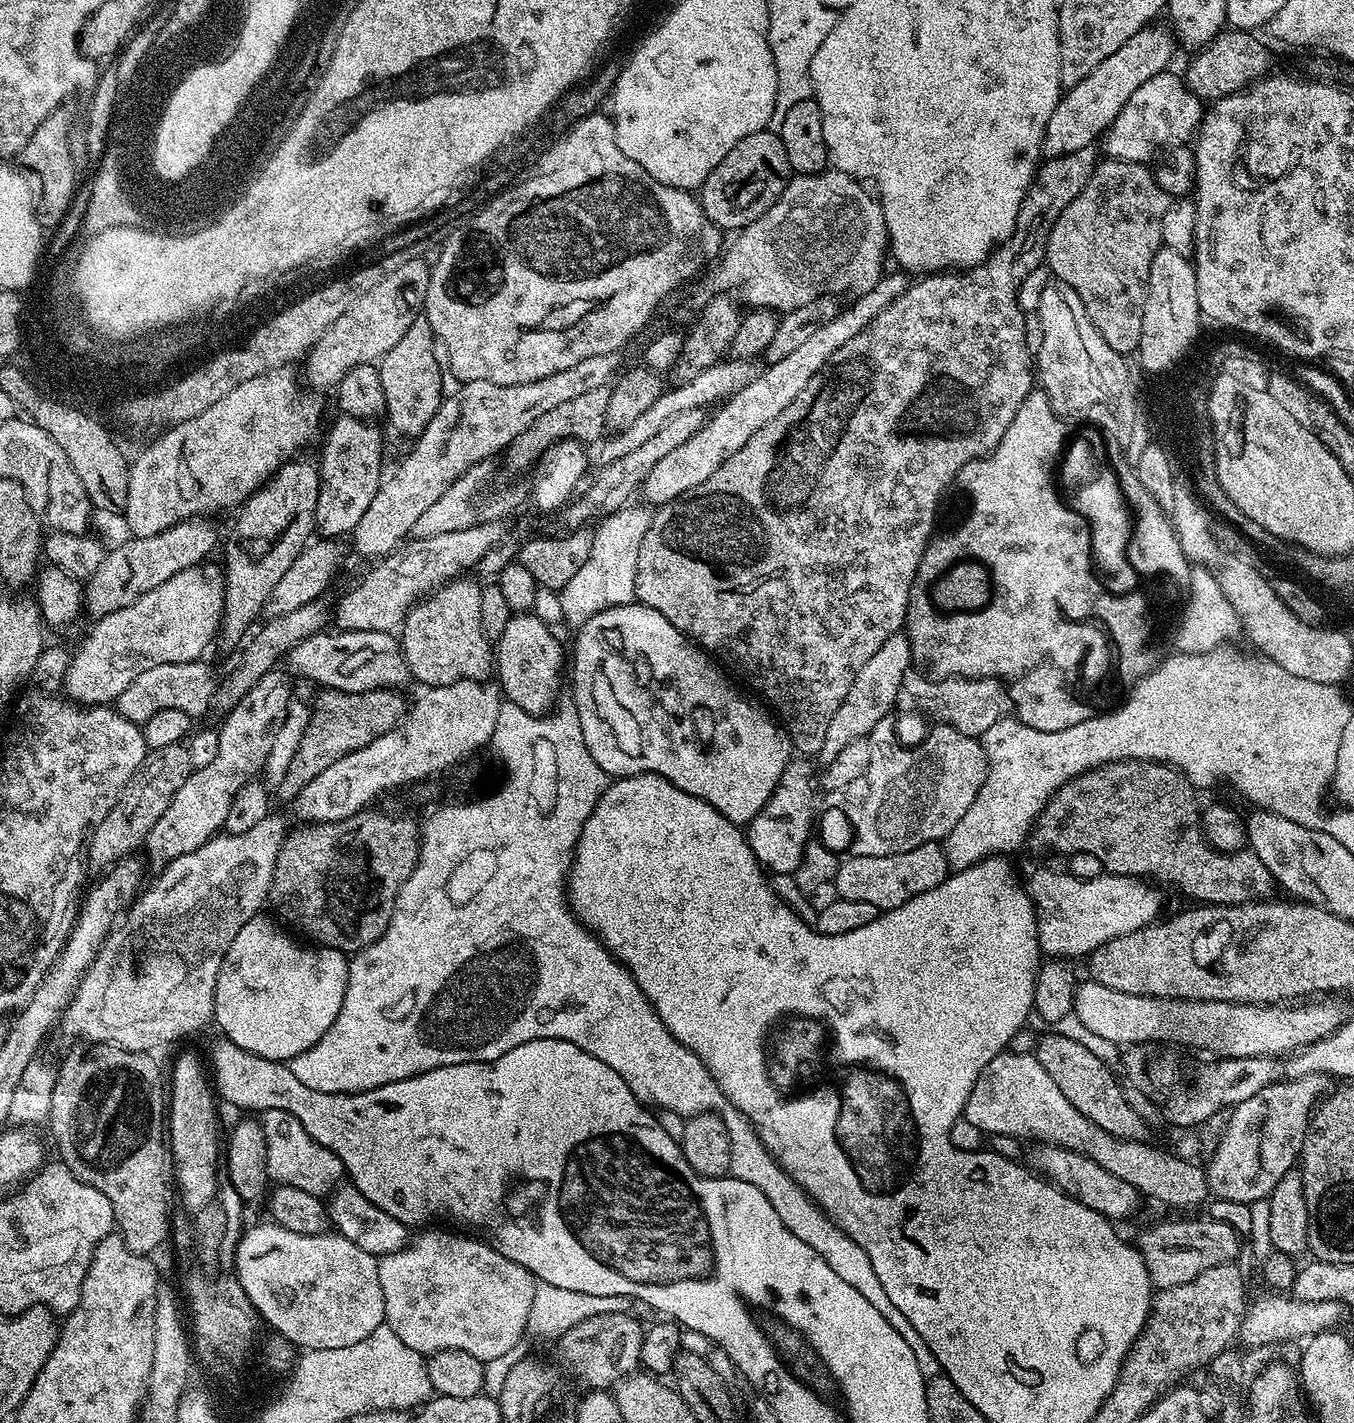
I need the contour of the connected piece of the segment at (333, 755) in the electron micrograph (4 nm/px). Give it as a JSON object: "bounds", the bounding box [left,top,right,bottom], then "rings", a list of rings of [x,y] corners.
{"bounds":[282,688,406,798],"rings":[[[333,688],[321,691],[321,696],[312,704],[310,726],[306,726],[306,734],[302,742],[298,742],[298,754],[288,764],[286,781],[282,791],[288,798],[295,797],[298,788],[292,785],[297,780],[301,785],[310,782],[310,778],[318,778],[326,766],[338,762],[346,754],[354,750],[362,750],[362,746],[370,746],[374,738],[382,738],[390,729],[395,728],[404,718],[406,703],[399,691],[390,688],[379,688],[373,692],[343,692]]]}

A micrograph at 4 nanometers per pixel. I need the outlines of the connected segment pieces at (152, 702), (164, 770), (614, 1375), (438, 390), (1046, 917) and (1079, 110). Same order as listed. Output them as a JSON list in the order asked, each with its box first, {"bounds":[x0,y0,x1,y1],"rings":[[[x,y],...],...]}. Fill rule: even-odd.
[{"bounds":[118,659,218,726],"rings":[[[203,659],[190,662],[170,662],[154,666],[151,670],[142,670],[126,690],[122,690],[118,701],[118,711],[127,720],[143,726],[160,710],[178,710],[181,708],[191,718],[204,716],[213,707],[213,696],[216,693],[218,680],[212,677],[210,669]]]},{"bounds":[86,742,192,870],"rings":[[[181,742],[149,750],[144,756],[142,766],[138,766],[130,782],[126,782],[110,814],[106,814],[102,822],[98,822],[86,849],[87,867],[89,864],[92,868],[107,870],[120,860],[131,857],[136,852],[135,848],[139,849],[143,845],[150,830],[154,830],[154,822],[158,822],[158,818],[166,814],[166,806],[174,802],[174,794],[178,794],[178,786],[182,786],[182,782],[190,778],[192,769],[187,743]]]},{"bounds":[555,1314,645,1390],"rings":[[[598,1314],[594,1318],[586,1318],[586,1322],[578,1322],[578,1326],[570,1326],[570,1330],[566,1330],[566,1334],[562,1334],[560,1339],[555,1341],[556,1360],[564,1367],[566,1375],[573,1376],[581,1384],[581,1389],[608,1390],[616,1385],[623,1376],[631,1376],[641,1367],[640,1355],[645,1331],[645,1325],[634,1316]]]},{"bounds":[378,318,446,436],"rings":[[[427,318],[415,320],[410,330],[406,330],[406,334],[398,338],[398,343],[379,360],[378,367],[382,378],[382,394],[386,394],[386,420],[392,423],[394,431],[401,432],[404,436],[419,436],[420,431],[430,422],[430,418],[438,414],[446,399],[444,380],[440,377],[442,360],[438,355],[438,341],[432,334],[432,327]]]},{"bounds":[1026,870,1161,958],"rings":[[[1041,870],[1033,874],[1026,887],[1036,908],[1040,951],[1052,958],[1087,957],[1089,952],[1114,938],[1157,923],[1161,915],[1157,889],[1139,876],[1103,874],[1084,881],[1069,874]]]},{"bounds":[1042,27,1173,157],"rings":[[[1156,27],[1138,30],[1138,34],[1118,46],[1118,50],[1114,50],[1106,62],[1098,62],[1098,66],[1094,66],[1094,70],[1090,70],[1082,82],[1061,95],[1054,106],[1054,114],[1050,114],[1050,122],[1046,122],[1042,149],[1045,157],[1074,154],[1074,150],[1093,147],[1105,135],[1122,106],[1129,101],[1130,94],[1171,65],[1168,63],[1172,60],[1173,33],[1167,27]]]}]

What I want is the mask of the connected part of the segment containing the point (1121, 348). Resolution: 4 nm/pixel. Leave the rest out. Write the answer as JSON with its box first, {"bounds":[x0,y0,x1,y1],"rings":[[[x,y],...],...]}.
{"bounds":[1046,158,1170,358],"rings":[[[1104,158],[1097,163],[1094,174],[1086,186],[1058,214],[1058,222],[1050,230],[1046,267],[1055,279],[1066,282],[1078,298],[1082,298],[1082,306],[1086,306],[1086,314],[1090,322],[1094,322],[1094,330],[1102,334],[1106,346],[1125,358],[1131,357],[1140,347],[1142,338],[1142,314],[1146,310],[1146,294],[1150,266],[1154,262],[1154,254],[1162,246],[1162,214],[1166,214],[1170,198],[1166,190],[1162,190],[1156,182],[1153,169],[1147,163],[1122,161]]]}

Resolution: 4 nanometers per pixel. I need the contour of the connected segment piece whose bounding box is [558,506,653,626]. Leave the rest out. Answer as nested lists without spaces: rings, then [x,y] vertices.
[[[632,507],[619,508],[595,525],[590,558],[586,558],[582,570],[578,570],[578,574],[574,574],[574,578],[570,578],[570,582],[559,589],[562,614],[567,623],[579,626],[602,610],[631,604],[636,600],[634,574],[638,574],[638,546],[642,546],[642,538],[646,538],[646,530],[650,526],[653,513],[647,507]]]

